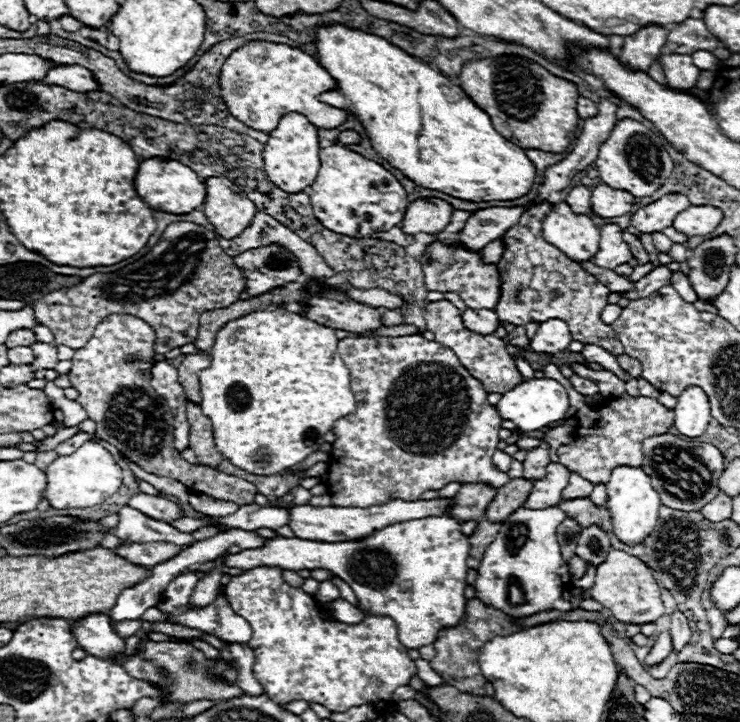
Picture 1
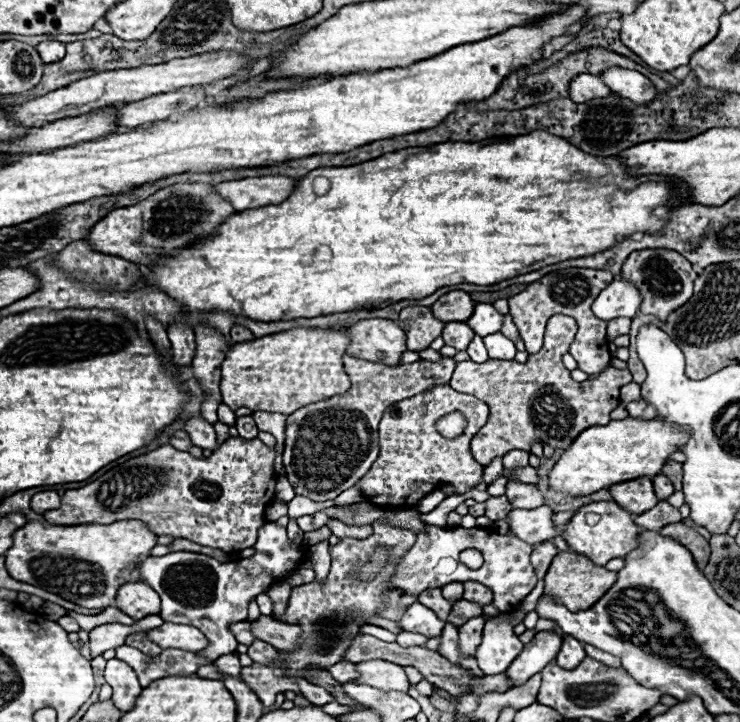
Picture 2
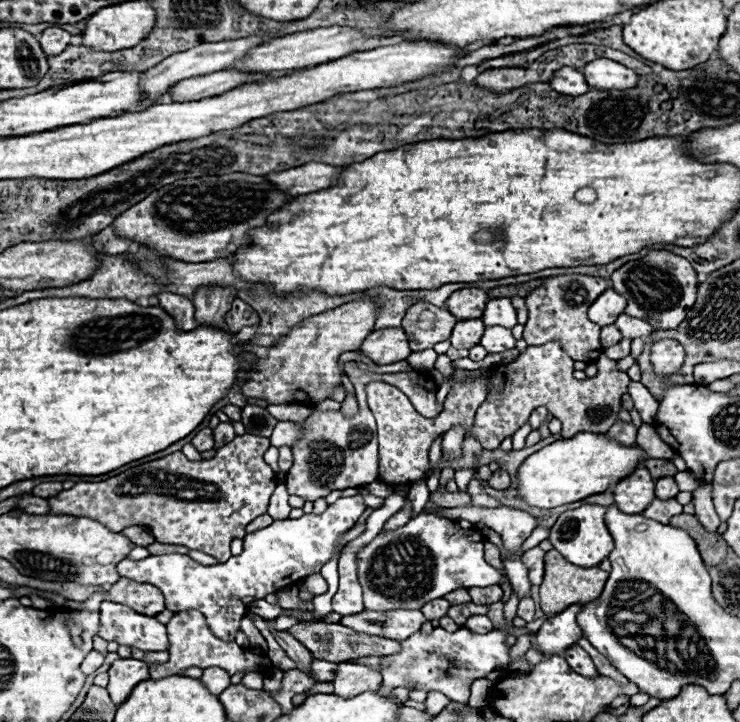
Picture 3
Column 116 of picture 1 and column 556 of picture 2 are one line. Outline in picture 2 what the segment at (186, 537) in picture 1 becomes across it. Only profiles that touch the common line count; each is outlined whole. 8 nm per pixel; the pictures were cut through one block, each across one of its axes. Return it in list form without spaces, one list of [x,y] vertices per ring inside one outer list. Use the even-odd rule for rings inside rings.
[[[540,506],[534,510],[514,508],[508,514],[510,530],[528,544],[542,544],[564,532],[564,526],[554,524],[554,510],[550,506]]]

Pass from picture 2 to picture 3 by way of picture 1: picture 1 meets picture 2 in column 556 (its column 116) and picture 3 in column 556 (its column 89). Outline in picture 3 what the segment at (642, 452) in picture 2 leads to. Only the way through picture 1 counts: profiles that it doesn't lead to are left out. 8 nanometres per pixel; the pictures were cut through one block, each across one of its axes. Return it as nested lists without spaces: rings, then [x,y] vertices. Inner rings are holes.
[[[580,432],[568,440],[552,442],[546,448],[528,456],[518,468],[518,496],[536,508],[556,508],[578,502],[592,494],[604,492],[610,484],[626,478],[640,462],[642,450],[634,446],[620,446],[606,438],[606,434]]]

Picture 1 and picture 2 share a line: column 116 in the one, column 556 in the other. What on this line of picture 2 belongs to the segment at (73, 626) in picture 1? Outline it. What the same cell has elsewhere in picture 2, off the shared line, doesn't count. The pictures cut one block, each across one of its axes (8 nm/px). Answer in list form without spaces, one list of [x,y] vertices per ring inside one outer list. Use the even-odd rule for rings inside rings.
[[[538,632],[536,638],[524,646],[520,656],[512,662],[512,666],[508,666],[508,688],[522,686],[528,678],[542,672],[542,668],[548,666],[548,662],[556,660],[560,646],[562,636],[554,632]]]

